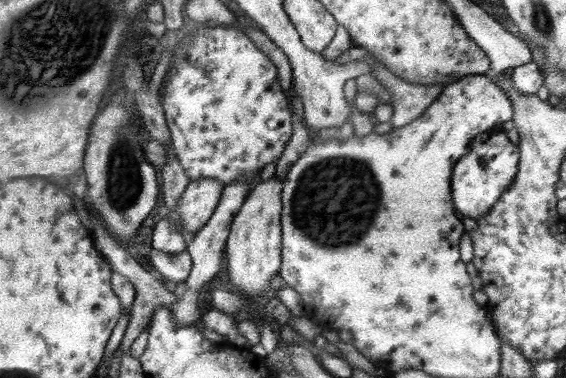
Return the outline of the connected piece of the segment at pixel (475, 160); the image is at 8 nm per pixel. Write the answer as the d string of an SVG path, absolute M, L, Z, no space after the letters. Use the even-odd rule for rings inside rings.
M494 129L474 136L468 152L460 156L452 168L451 193L457 212L473 219L482 218L490 212L504 190L512 186L518 172L519 158L519 145L513 144L504 130Z

